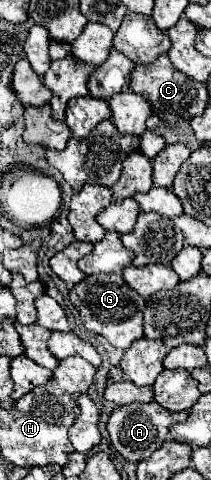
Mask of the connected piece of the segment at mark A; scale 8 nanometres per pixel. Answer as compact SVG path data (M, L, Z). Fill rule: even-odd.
M148 402L148 404L126 404L120 406L112 412L110 420L108 420L108 432L110 432L110 440L112 446L130 462L138 462L148 458L164 440L170 424L174 422L184 422L188 418L188 412L170 412L164 410L158 402Z

